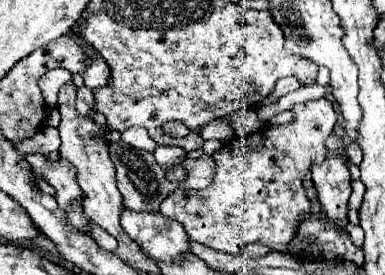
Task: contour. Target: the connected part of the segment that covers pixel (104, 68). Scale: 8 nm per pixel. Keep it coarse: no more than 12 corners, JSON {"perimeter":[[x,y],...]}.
{"perimeter":[[80,22],[72,32],[82,46],[90,48],[92,64],[84,72],[88,88],[108,84],[110,68],[86,40],[80,36]]}

